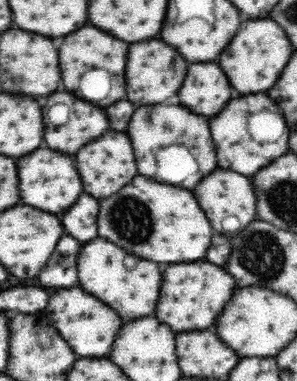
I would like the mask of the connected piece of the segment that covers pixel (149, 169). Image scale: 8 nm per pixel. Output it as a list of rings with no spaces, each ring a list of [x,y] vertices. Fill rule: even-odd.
[[[161,104],[161,106],[141,106],[141,108],[137,108],[137,112],[131,116],[127,134],[133,142],[133,152],[135,152],[139,174],[143,174],[143,176],[155,176],[157,174],[155,150],[167,148],[171,144],[183,144],[185,148],[189,148],[189,152],[199,162],[201,174],[209,174],[211,170],[217,168],[217,156],[215,156],[215,146],[213,146],[211,132],[209,132],[209,120],[205,116],[197,116],[189,110],[185,110],[183,106]]]

